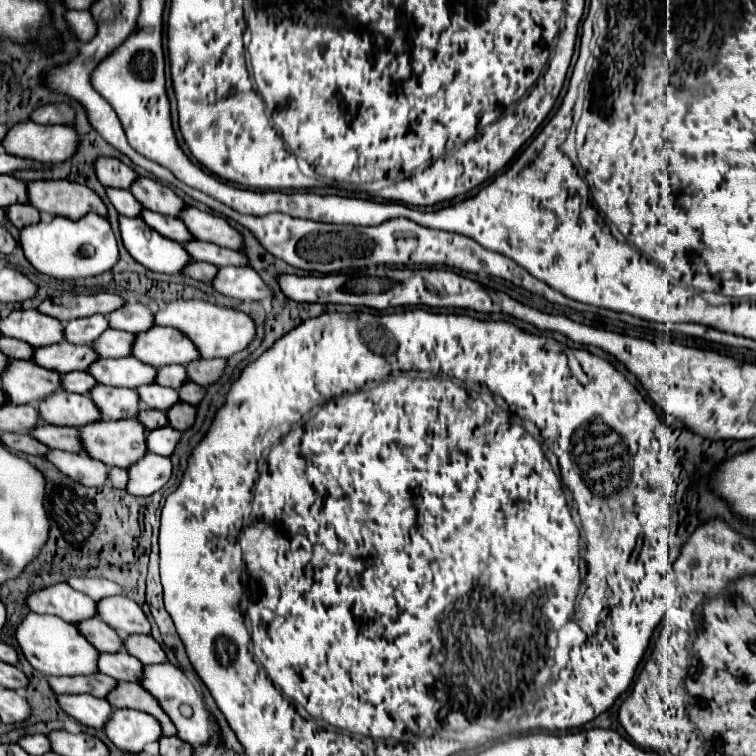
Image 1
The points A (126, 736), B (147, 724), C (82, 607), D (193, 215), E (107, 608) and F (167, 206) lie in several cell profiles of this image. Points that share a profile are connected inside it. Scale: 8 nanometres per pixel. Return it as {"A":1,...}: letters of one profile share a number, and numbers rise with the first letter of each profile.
{"A":1,"B":1,"C":2,"D":3,"E":4,"F":5}

